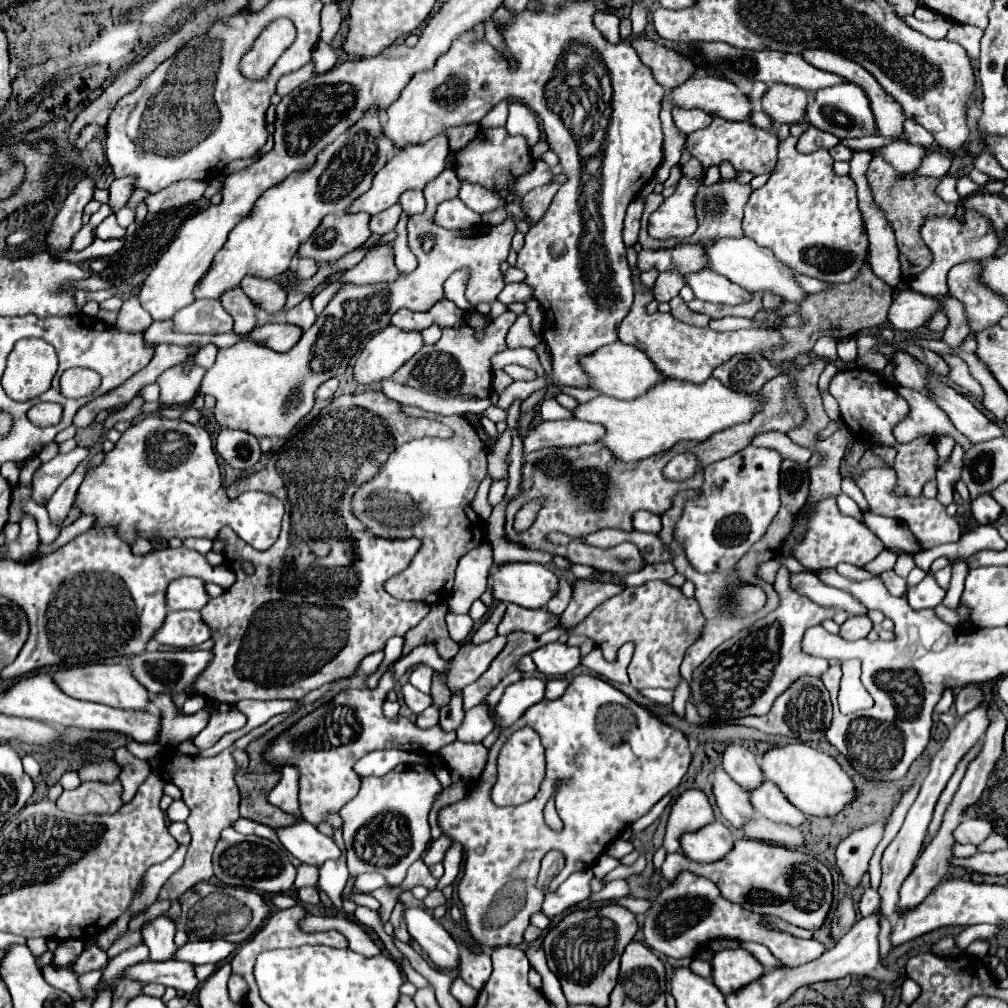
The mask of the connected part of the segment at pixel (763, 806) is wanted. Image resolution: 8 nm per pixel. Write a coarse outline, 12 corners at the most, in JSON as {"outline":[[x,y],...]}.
{"outline":[[771,781],[749,791],[753,809],[799,827],[805,815]]}

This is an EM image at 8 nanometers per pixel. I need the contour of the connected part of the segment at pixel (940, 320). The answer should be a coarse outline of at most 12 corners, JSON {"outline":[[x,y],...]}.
{"outline":[[935,313],[927,327],[929,331],[941,333],[947,325],[945,313]]}

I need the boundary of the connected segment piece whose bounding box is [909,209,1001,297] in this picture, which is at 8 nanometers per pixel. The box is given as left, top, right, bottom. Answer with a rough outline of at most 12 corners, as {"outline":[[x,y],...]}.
{"outline":[[975,209],[963,221],[927,217],[921,237],[933,263],[909,287],[947,295],[947,273],[991,257],[999,233]]}

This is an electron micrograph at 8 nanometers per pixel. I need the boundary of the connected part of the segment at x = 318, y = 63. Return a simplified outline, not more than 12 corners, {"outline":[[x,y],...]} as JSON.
{"outline":[[319,41],[313,49],[315,71],[335,67],[337,53],[329,43]]}

